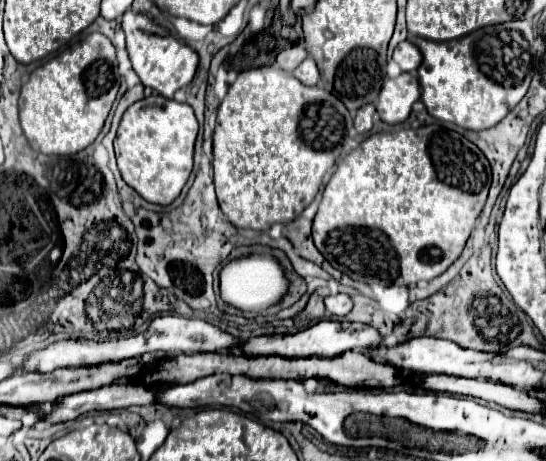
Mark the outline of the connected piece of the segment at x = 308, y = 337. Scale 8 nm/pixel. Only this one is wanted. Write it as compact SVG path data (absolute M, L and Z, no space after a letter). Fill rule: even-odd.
M322 320L316 326L302 330L298 334L286 334L286 336L260 336L254 340L248 340L240 346L244 354L252 356L286 356L286 358L306 358L306 356L320 356L320 358L330 358L336 354L344 354L346 350L362 350L374 348L374 344L382 344L380 334L366 324L354 324L354 322L336 322L336 320Z

